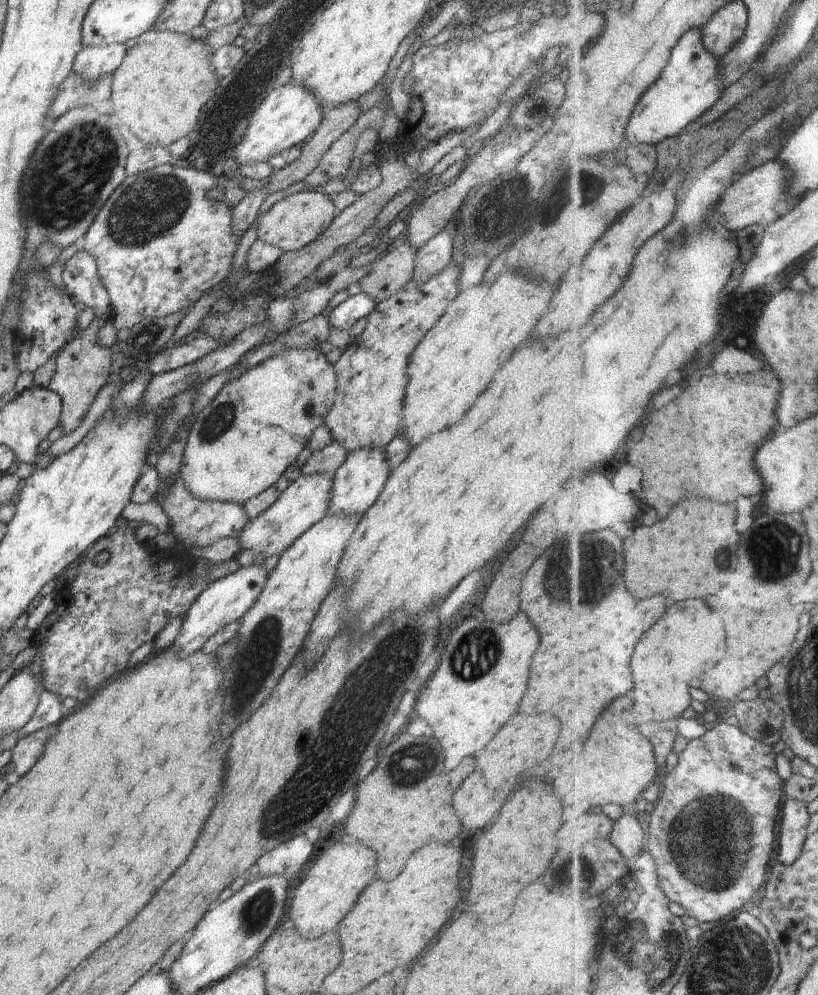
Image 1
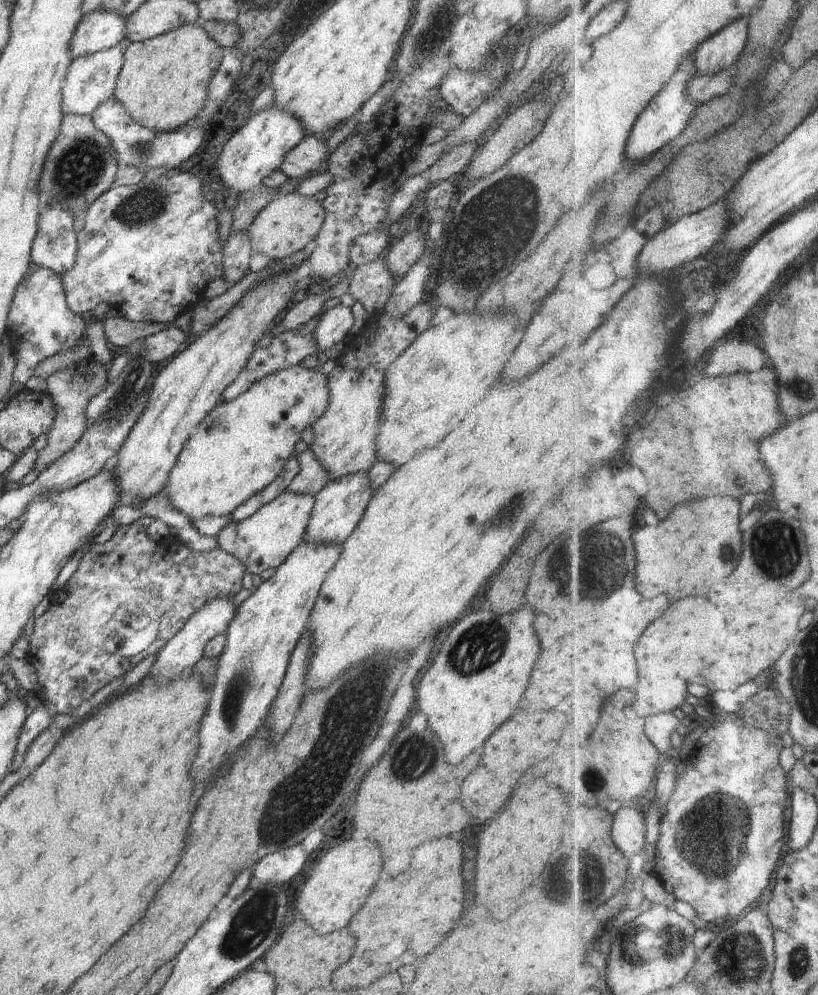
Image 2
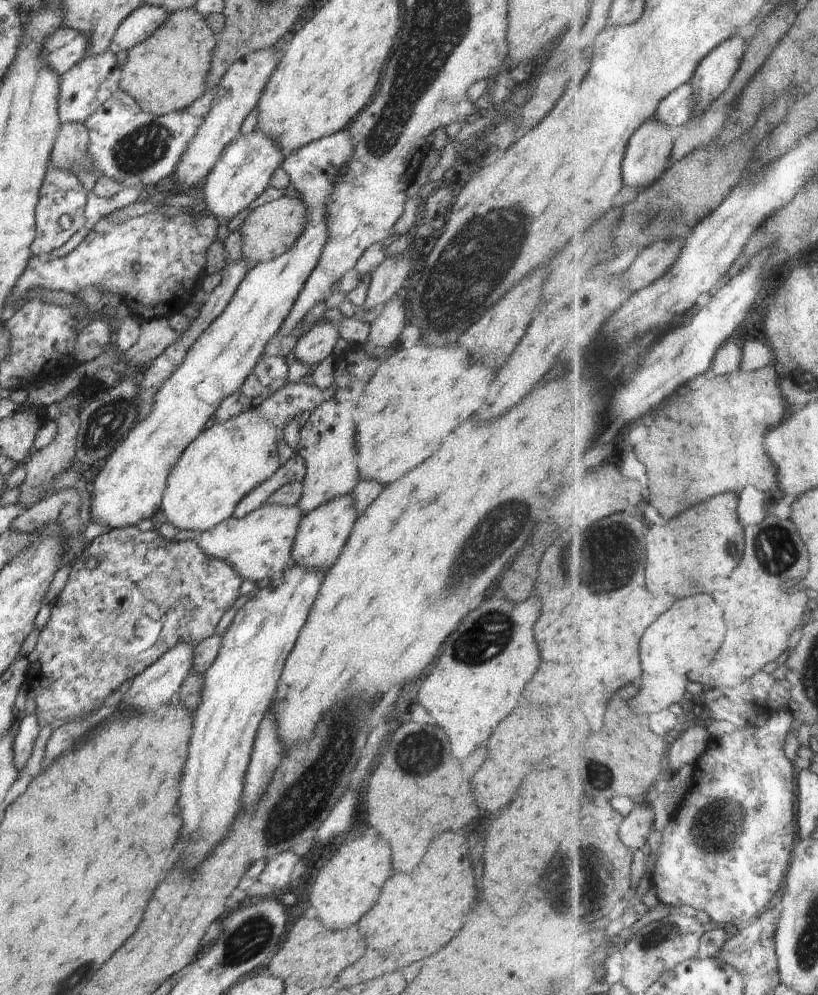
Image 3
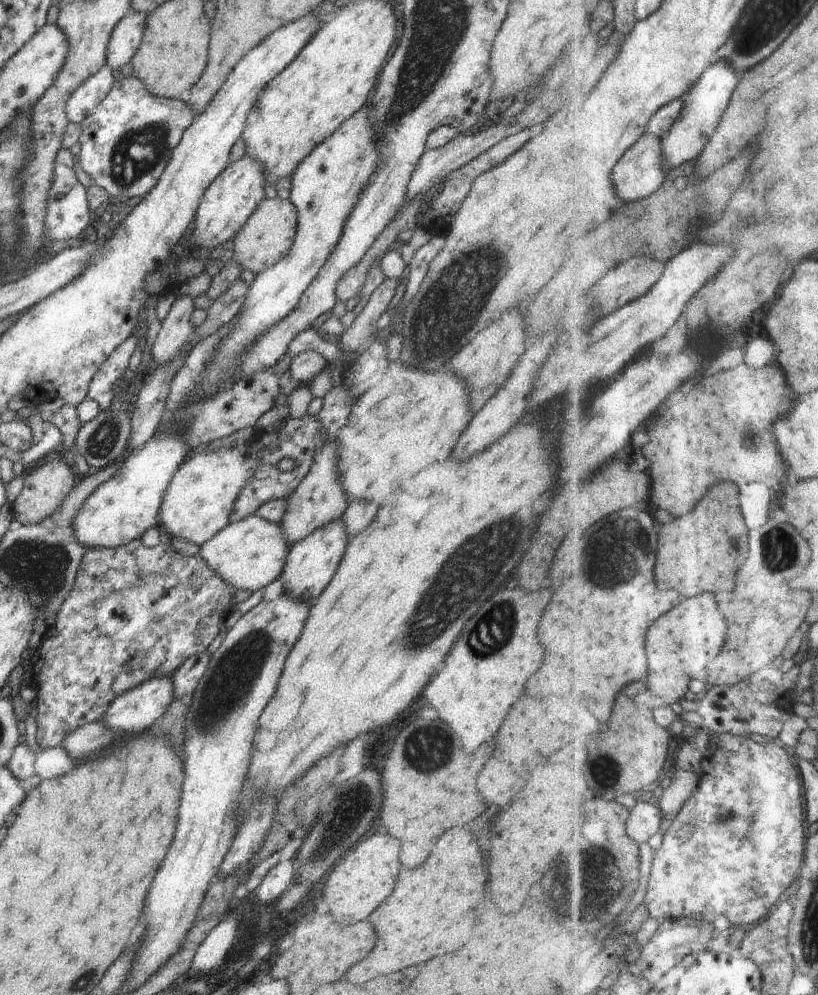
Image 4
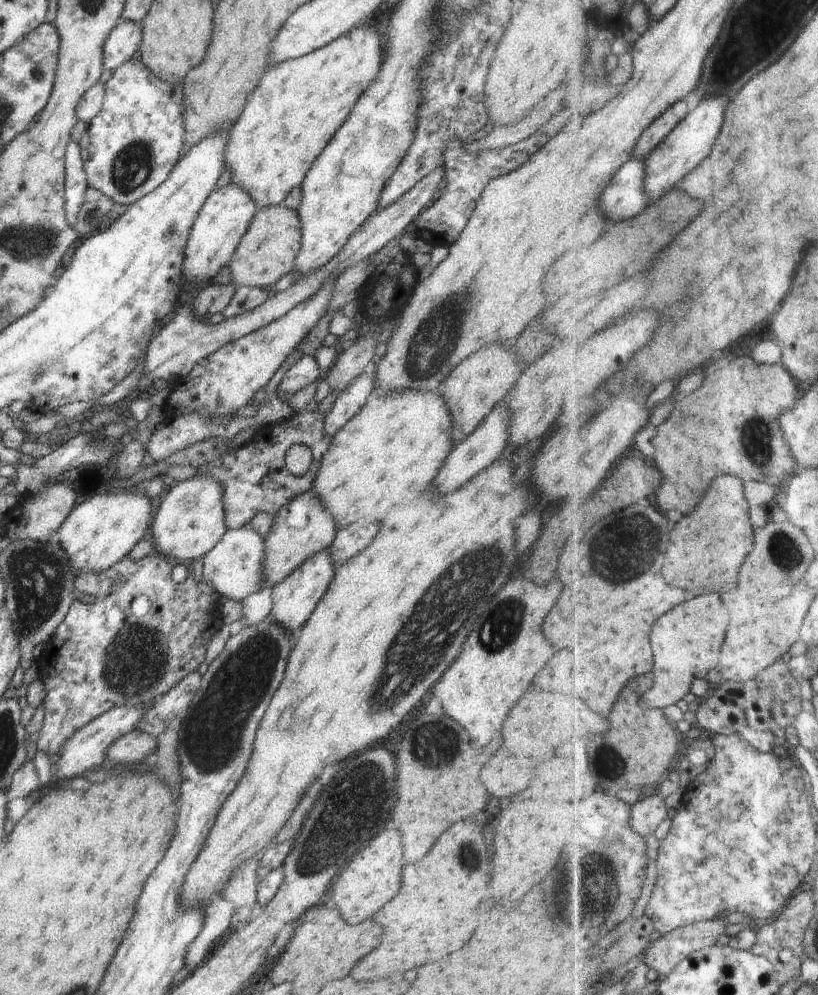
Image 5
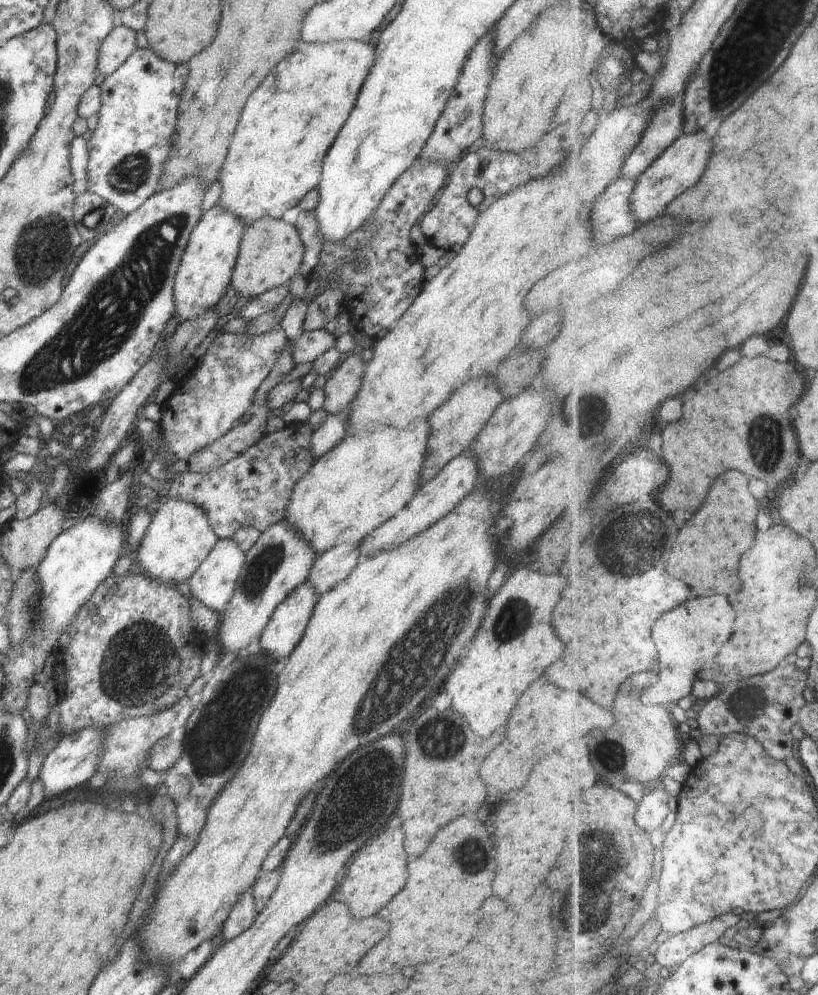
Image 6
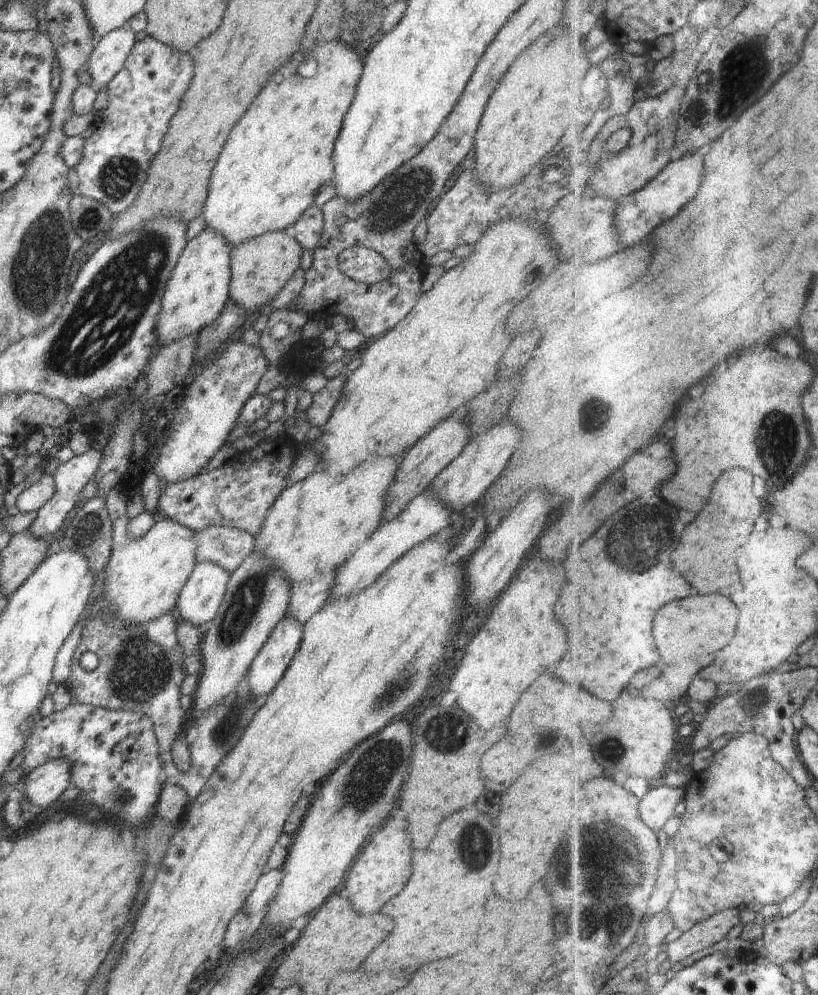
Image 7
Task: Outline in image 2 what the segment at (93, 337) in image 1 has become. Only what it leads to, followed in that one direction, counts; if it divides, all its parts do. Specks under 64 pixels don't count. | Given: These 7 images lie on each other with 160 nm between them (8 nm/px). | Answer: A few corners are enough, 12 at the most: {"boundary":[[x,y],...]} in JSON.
{"boundary":[[92,358],[47,378],[56,414],[34,469],[46,470],[87,429],[88,403],[109,383]]}

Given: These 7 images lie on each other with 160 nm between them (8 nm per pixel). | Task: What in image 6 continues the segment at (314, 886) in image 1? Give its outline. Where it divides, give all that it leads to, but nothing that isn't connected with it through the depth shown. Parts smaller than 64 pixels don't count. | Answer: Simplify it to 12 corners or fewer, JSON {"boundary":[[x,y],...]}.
{"boundary":[[388,828],[345,867],[339,898],[377,915],[406,884],[402,828]]}

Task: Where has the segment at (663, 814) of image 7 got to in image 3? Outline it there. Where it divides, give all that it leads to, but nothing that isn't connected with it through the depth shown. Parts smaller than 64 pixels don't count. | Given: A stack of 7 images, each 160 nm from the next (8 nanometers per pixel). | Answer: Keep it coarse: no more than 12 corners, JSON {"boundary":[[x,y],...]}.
{"boundary":[[640,806],[621,826],[634,851],[648,844],[656,812]]}

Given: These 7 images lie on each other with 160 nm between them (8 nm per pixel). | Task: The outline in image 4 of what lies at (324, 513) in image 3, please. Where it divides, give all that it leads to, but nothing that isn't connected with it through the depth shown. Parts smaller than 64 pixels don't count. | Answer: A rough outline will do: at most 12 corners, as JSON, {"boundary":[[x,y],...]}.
{"boundary":[[337,519],[293,545],[284,592],[312,605],[349,543]]}

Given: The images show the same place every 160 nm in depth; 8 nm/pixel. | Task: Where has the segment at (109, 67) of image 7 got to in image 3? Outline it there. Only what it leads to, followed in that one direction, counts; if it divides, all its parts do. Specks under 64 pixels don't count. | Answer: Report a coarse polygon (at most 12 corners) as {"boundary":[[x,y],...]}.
{"boundary":[[140,5],[116,29],[110,52],[129,51],[164,22],[160,7]]}

